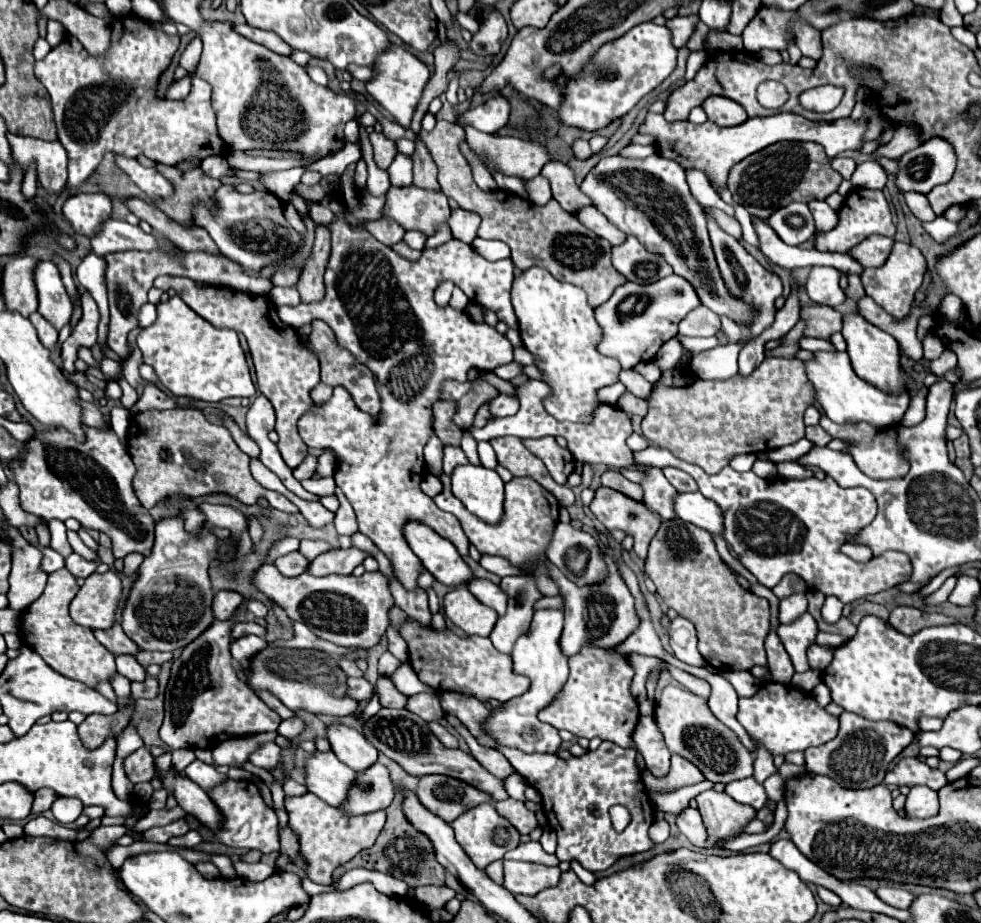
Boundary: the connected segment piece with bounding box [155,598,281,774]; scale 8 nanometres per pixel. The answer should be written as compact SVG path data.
M249 598L243 600L243 604L229 620L213 620L213 624L189 646L185 646L183 654L177 660L173 660L171 680L165 690L165 720L159 730L161 740L171 751L155 759L160 774L172 765L173 750L213 748L229 738L277 730L281 722L279 714L273 712L253 690L249 690L243 680L239 680L233 668L233 658L229 654L231 628L237 622L237 616L247 610L247 604Z

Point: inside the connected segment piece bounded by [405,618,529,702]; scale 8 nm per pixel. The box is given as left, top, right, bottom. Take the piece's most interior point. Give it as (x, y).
(443, 661)

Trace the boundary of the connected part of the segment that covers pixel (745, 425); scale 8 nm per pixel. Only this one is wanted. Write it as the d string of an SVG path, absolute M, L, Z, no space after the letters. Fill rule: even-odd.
M765 358L763 364L749 374L749 378L741 378L739 374L731 380L697 380L693 386L665 386L657 382L649 396L649 412L643 418L643 436L661 448L667 448L677 458L701 466L705 472L719 472L731 460L731 456L741 452L765 452L773 448L781 448L793 444L805 436L803 412L815 404L815 390L809 384L805 372L805 362L799 358Z

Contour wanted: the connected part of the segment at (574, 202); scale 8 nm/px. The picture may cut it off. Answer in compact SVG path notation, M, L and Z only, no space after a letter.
M549 160L543 170L541 176L545 176L547 180L551 180L551 190L553 190L553 198L563 206L563 210L569 210L573 214L573 206L587 206L591 204L589 198L585 198L585 194L581 194L579 186L575 184L575 176L571 172L571 168L563 162L557 160Z

